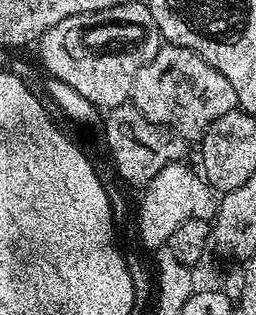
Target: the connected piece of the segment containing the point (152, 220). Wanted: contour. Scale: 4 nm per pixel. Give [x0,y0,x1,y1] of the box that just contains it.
[137,163,217,251]

